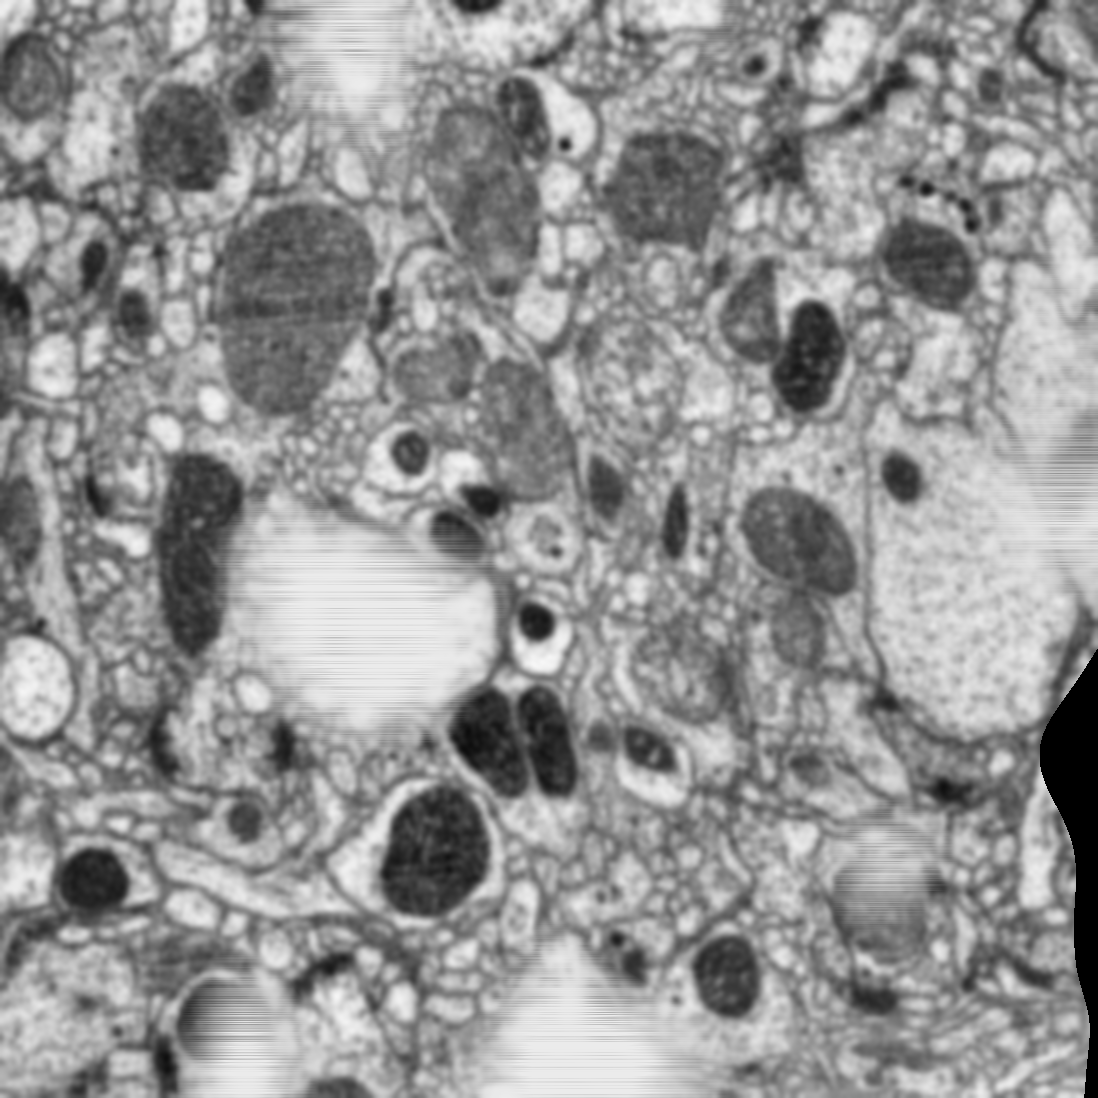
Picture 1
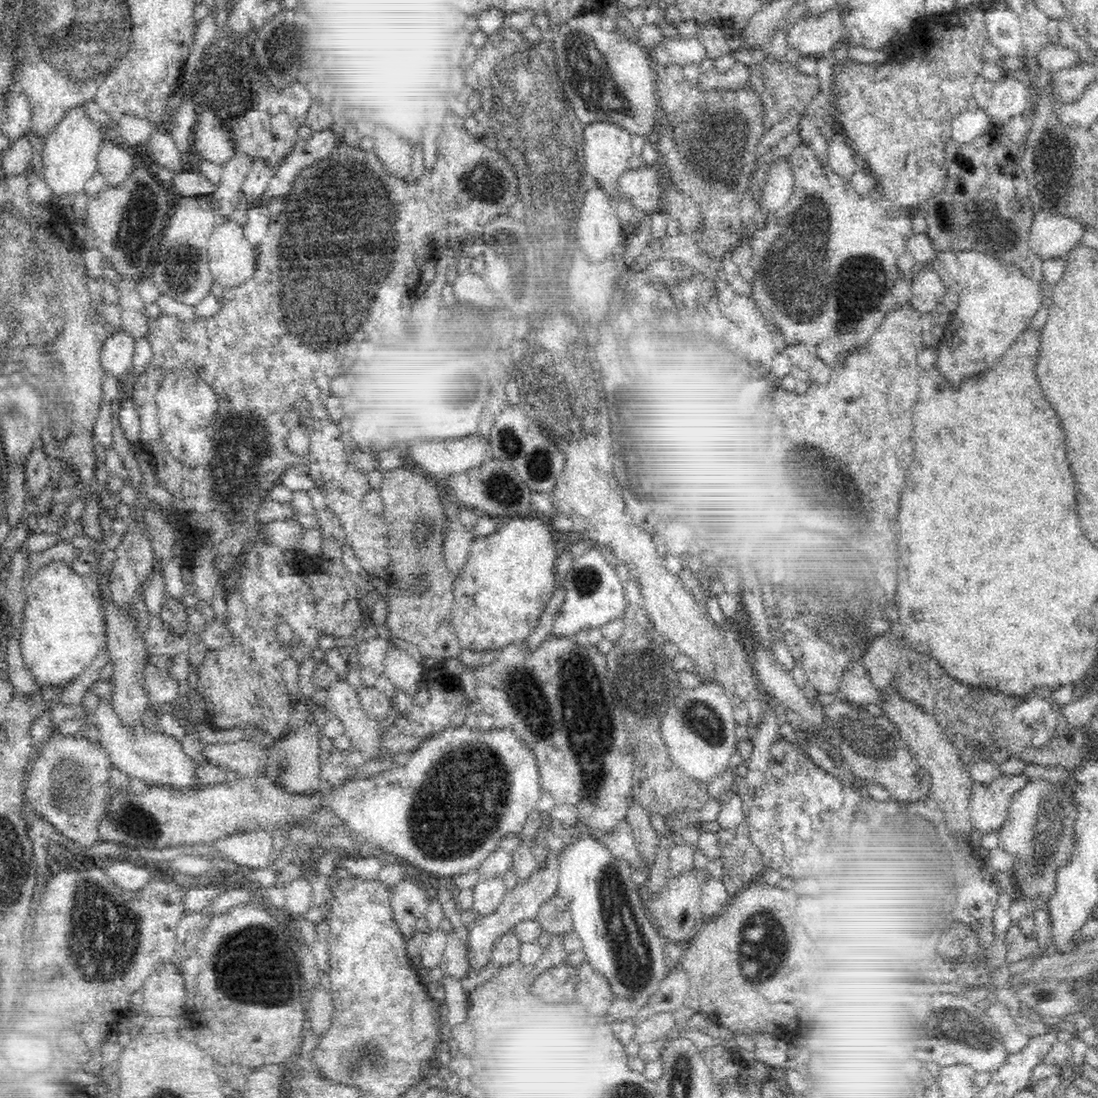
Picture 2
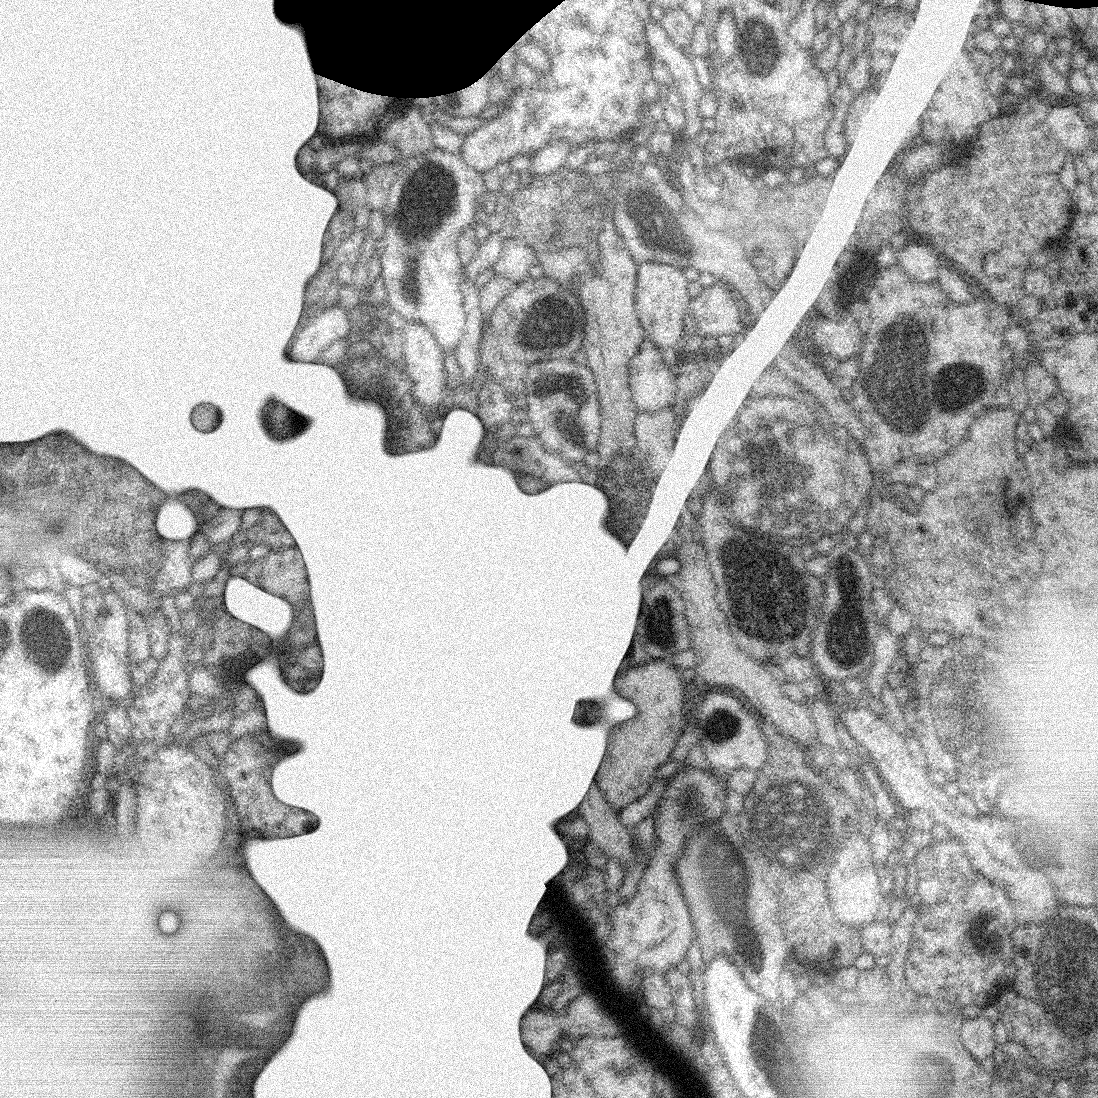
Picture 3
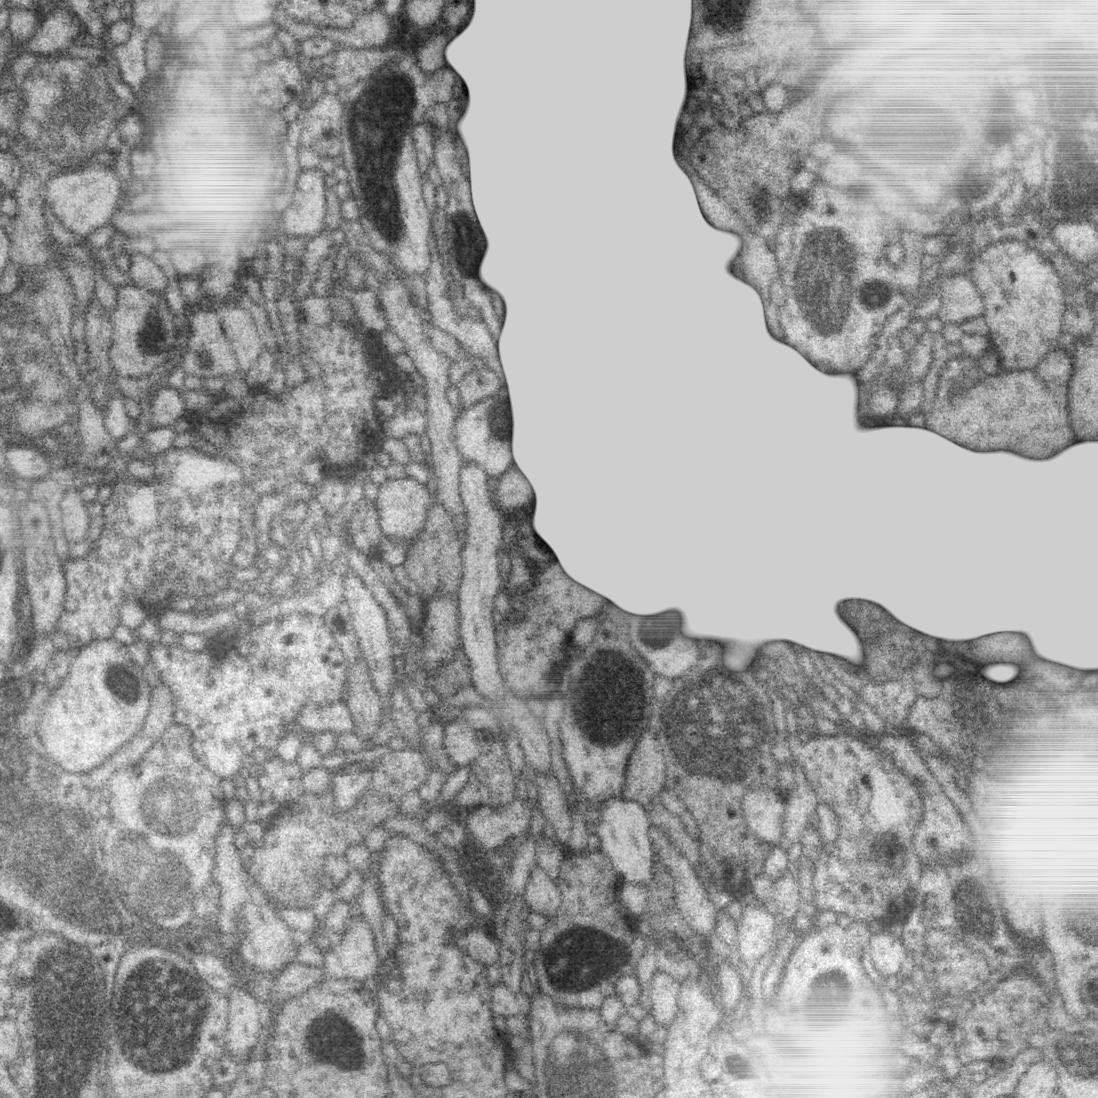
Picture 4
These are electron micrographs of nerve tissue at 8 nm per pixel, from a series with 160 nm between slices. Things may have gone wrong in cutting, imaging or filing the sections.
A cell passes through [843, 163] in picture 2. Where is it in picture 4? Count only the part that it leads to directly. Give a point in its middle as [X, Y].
[843, 171]

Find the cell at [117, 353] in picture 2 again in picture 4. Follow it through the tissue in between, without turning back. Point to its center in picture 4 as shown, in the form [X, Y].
[167, 406]

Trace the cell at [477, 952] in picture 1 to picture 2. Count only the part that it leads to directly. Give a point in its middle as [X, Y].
[489, 895]

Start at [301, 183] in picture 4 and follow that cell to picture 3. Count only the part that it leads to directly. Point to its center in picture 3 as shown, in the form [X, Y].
[321, 331]

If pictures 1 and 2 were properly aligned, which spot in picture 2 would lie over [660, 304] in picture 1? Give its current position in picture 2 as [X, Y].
[705, 261]

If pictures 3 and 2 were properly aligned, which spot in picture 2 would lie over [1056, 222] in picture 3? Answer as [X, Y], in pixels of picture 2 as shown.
[972, 121]

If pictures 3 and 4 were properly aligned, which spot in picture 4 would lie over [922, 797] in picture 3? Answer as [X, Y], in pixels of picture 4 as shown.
[820, 709]

